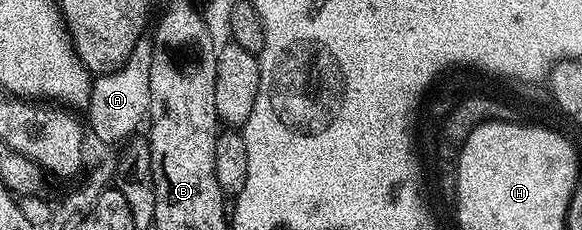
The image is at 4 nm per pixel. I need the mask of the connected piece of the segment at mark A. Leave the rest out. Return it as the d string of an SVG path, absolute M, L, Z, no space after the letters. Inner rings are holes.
M141 39L135 45L131 58L115 73L99 74L92 82L90 99L86 106L89 132L104 143L127 140L147 116L150 101L150 64L153 62L154 45Z

